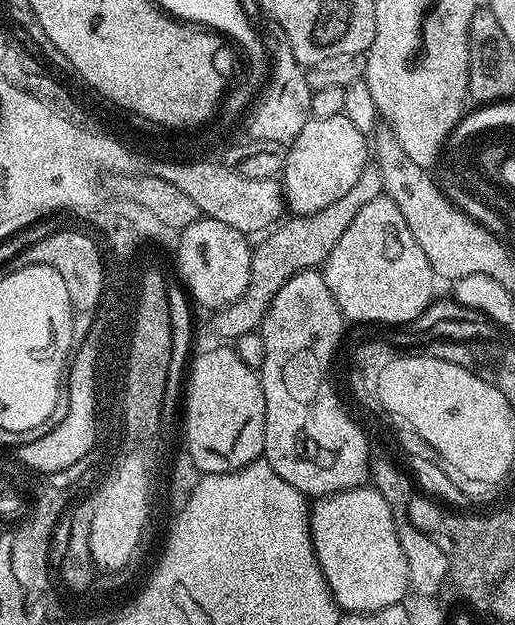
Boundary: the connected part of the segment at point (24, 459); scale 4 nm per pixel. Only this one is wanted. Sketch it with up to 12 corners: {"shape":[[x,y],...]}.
{"shape":[[93,337],[67,370],[67,416],[16,447],[41,476],[80,460],[93,442]]}

